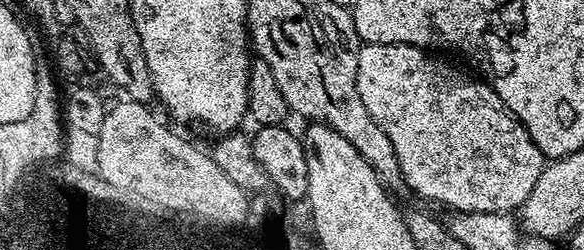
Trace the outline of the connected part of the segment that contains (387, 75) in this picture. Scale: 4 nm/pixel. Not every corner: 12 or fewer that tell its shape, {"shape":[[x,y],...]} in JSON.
{"shape":[[362,43],[358,92],[406,187],[521,208],[544,157],[490,84]]}

